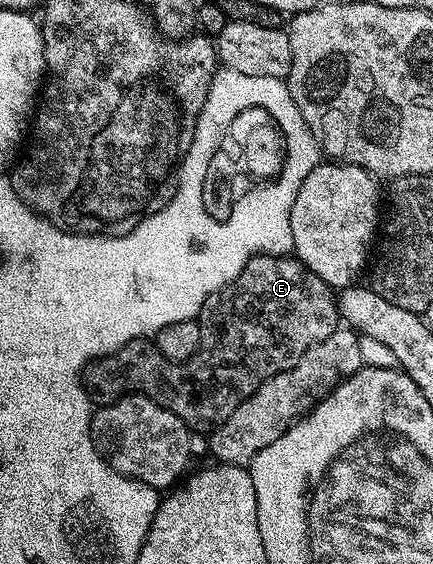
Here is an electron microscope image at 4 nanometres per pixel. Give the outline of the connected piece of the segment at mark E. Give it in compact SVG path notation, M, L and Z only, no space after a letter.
M254 254L245 264L245 268L241 268L239 275L228 286L213 292L207 297L205 304L199 310L197 321L201 328L201 344L199 345L199 351L185 363L180 364L165 360L165 356L161 356L161 352L155 346L154 341L146 338L134 338L132 342L125 344L115 353L106 354L104 358L96 358L85 371L86 385L91 388L99 386L99 390L92 389L90 391L89 397L92 403L96 407L108 406L119 398L126 398L128 394L143 394L149 400L161 404L161 408L176 414L187 425L188 430L192 432L198 432L198 430L210 432L225 420L229 420L229 416L233 416L233 412L237 407L246 398L253 396L253 392L257 392L257 388L261 388L261 384L265 384L265 380L293 368L297 364L297 360L301 360L301 356L305 356L305 352L312 344L321 344L321 340L325 340L325 336L333 336L333 332L340 329L341 326L336 291L329 284L325 284L325 280L321 280L321 276L317 276L305 263L300 262L298 258L291 254Z

